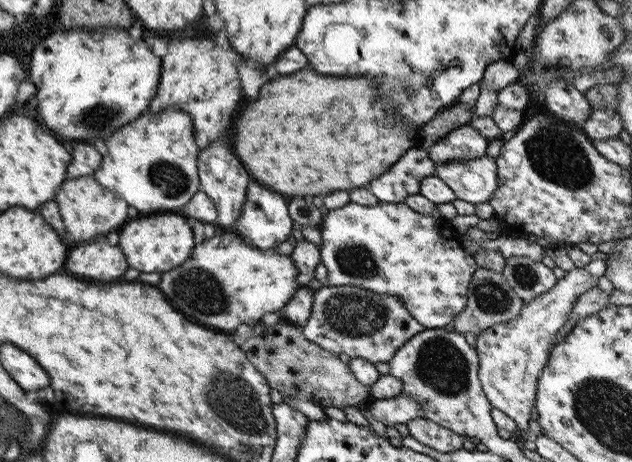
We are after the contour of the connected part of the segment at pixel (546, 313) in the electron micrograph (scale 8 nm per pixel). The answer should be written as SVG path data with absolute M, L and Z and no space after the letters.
M582 269L566 271L545 293L523 302L517 317L496 323L475 338L477 379L491 407L502 411L514 421L515 428L528 433L529 411L534 406L535 384L547 361L551 339L567 321L573 302L589 288L597 288L597 277Z

